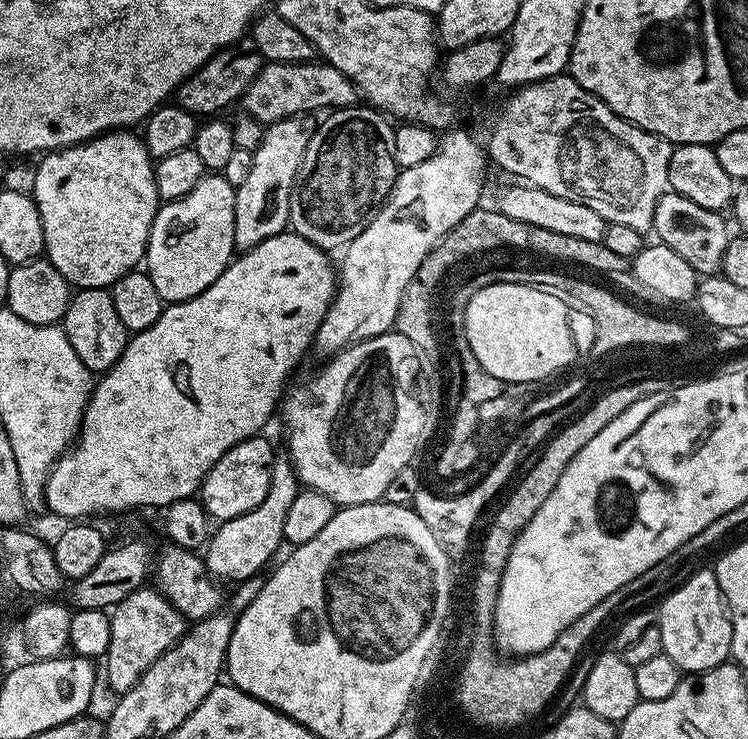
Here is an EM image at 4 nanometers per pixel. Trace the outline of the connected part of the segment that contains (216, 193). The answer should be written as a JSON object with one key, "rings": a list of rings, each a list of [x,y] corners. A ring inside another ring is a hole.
{"rings":[[[206,174],[186,198],[178,198],[161,203],[156,211],[154,222],[148,235],[148,249],[144,252],[143,267],[148,273],[150,282],[154,282],[154,290],[165,302],[189,300],[202,290],[209,288],[212,283],[228,269],[234,259],[234,198],[236,189],[226,182],[222,174]]]}

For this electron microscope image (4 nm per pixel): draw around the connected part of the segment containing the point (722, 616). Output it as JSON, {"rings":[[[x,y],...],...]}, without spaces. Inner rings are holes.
{"rings":[[[712,570],[696,572],[681,588],[676,588],[658,607],[658,619],[662,630],[662,652],[680,667],[681,673],[705,672],[725,663],[731,657],[731,622],[725,600],[720,594],[718,578]]]}

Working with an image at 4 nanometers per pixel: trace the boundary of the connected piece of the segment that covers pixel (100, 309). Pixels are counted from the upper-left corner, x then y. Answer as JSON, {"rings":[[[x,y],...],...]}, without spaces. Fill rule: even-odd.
{"rings":[[[81,288],[71,293],[68,309],[62,321],[66,338],[70,338],[70,346],[74,346],[74,354],[82,358],[82,362],[93,374],[109,372],[122,358],[122,350],[126,350],[130,333],[122,326],[122,318],[118,318],[118,310],[114,310],[114,298],[107,288]]]}

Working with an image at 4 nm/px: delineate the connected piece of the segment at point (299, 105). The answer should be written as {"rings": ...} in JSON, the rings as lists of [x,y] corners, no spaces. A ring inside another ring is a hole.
{"rings":[[[327,62],[307,64],[269,64],[250,82],[242,97],[243,110],[260,124],[267,126],[291,116],[313,114],[319,108],[335,110],[353,107],[360,95],[356,86],[340,70]]]}

